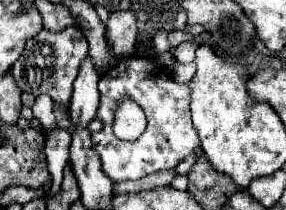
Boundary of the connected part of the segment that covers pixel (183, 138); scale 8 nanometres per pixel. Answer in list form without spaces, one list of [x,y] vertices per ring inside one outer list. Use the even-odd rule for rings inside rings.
[[[142,56],[120,58],[118,64],[100,78],[100,96],[102,100],[96,120],[100,120],[104,128],[92,134],[92,150],[100,156],[102,172],[112,178],[112,182],[138,180],[160,170],[172,170],[200,150],[200,138],[190,118],[190,82],[176,82],[170,70],[160,66],[156,60]],[[124,96],[138,102],[148,120],[144,134],[136,142],[122,142],[112,134],[112,106],[116,106]]]

